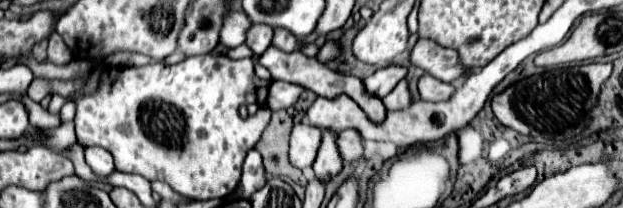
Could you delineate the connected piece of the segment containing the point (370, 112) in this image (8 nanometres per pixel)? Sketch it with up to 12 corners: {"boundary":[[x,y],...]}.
{"boundary":[[267,47],[259,63],[273,79],[321,97],[349,95],[373,123],[387,109],[363,81],[305,57]]}

